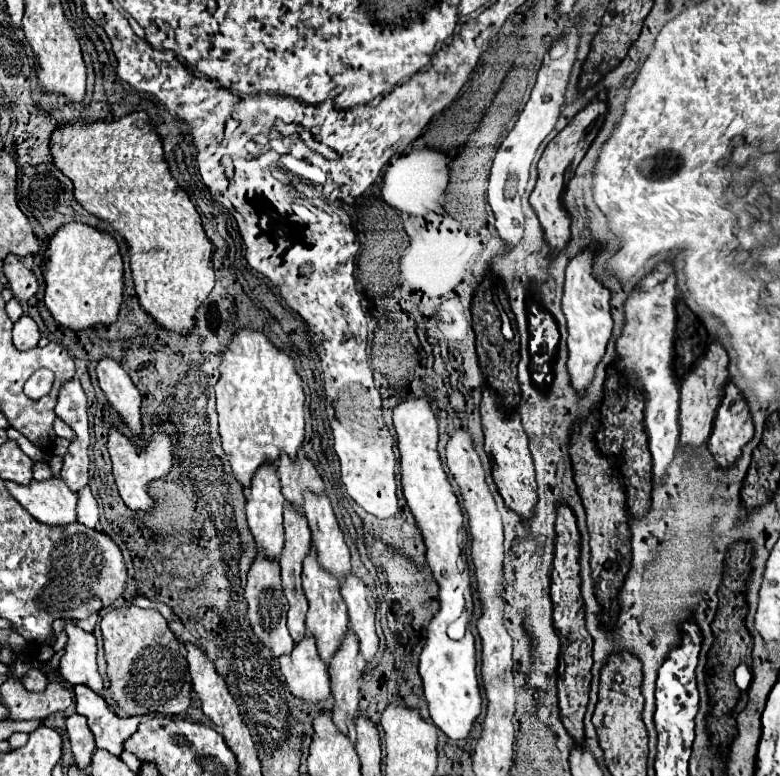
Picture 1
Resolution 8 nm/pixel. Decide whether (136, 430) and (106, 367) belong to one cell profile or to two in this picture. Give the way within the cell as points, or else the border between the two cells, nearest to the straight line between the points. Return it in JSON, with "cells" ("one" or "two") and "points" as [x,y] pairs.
{"cells":"one","points":[[127,392]]}

